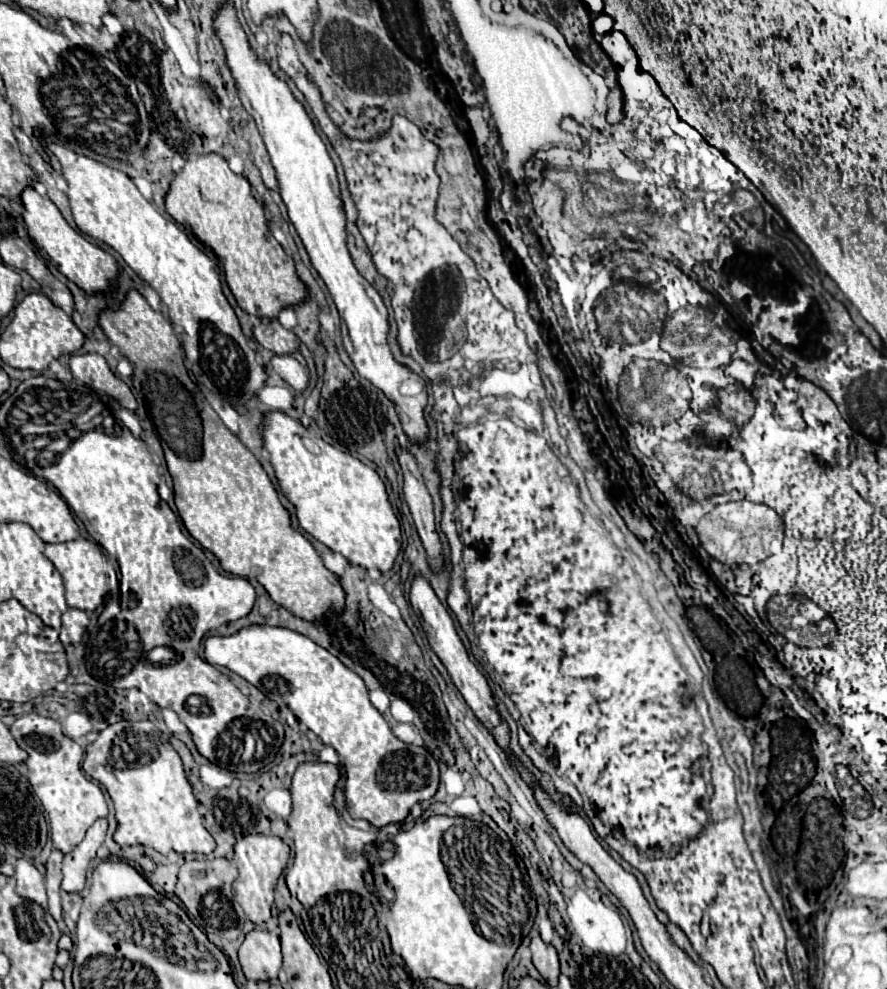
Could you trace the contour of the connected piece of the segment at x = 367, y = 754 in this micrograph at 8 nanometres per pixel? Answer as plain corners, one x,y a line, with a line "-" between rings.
249,626
243,628
235,636
209,636
205,640
205,660
209,664
225,666
247,682
257,686
267,698
285,702
289,710
297,716
301,724
305,724
311,732
315,732
323,744
329,744
337,750
343,766
345,766
345,798
347,798
347,812
351,818
363,818
373,826
381,828
391,822
403,822
413,808
413,804
431,800
439,788
439,768
435,758
425,748
415,748
401,742
391,730
385,718
375,710
369,702
367,688
363,680
347,670
333,654
325,648
317,646
309,638
287,630
287,628
271,628
271,626

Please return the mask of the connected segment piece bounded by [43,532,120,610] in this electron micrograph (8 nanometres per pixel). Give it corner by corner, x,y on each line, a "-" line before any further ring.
80,532
77,540
63,542
63,544
47,544
43,554
59,570
65,584
65,600
71,608
95,610
97,606
104,605
119,595
119,580
115,568
101,554
99,544
82,537

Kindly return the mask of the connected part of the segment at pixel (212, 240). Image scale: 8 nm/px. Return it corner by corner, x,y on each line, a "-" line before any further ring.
219,154
189,160
185,168
175,174
165,198
165,208
175,222
213,248
225,268
225,280
237,304
247,314
277,318
283,308
305,300
307,286
299,280
293,258
287,256
271,236
263,204
251,196
247,178
231,172
227,160

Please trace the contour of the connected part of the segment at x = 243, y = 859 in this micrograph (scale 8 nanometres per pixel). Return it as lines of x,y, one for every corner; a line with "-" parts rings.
251,834
241,838
235,844
235,864
239,870
239,876
233,882
235,900
241,904
245,916
253,924
263,924
271,918
271,904
277,888
277,880
287,866
289,860
289,846
277,838
277,836
263,836
263,834

